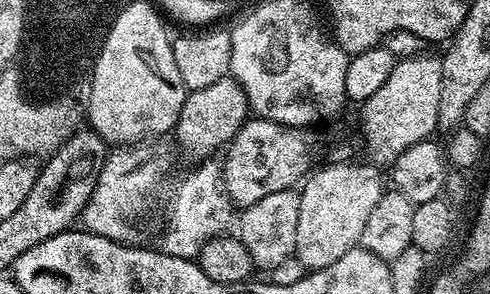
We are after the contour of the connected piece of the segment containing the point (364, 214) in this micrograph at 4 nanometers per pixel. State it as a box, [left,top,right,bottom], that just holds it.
[295,163,383,271]

